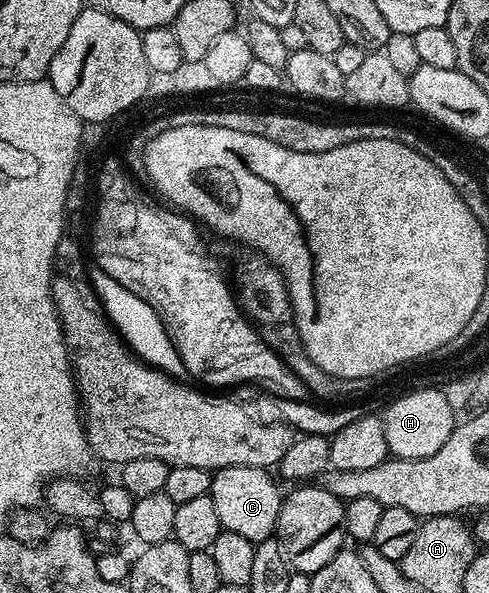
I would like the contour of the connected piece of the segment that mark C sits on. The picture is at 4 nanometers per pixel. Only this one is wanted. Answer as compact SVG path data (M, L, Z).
M220 467L212 472L213 480L209 486L209 496L222 528L239 533L239 537L247 537L247 541L255 545L264 539L274 538L279 521L283 491L277 488L278 480L269 475L272 474L264 467Z

